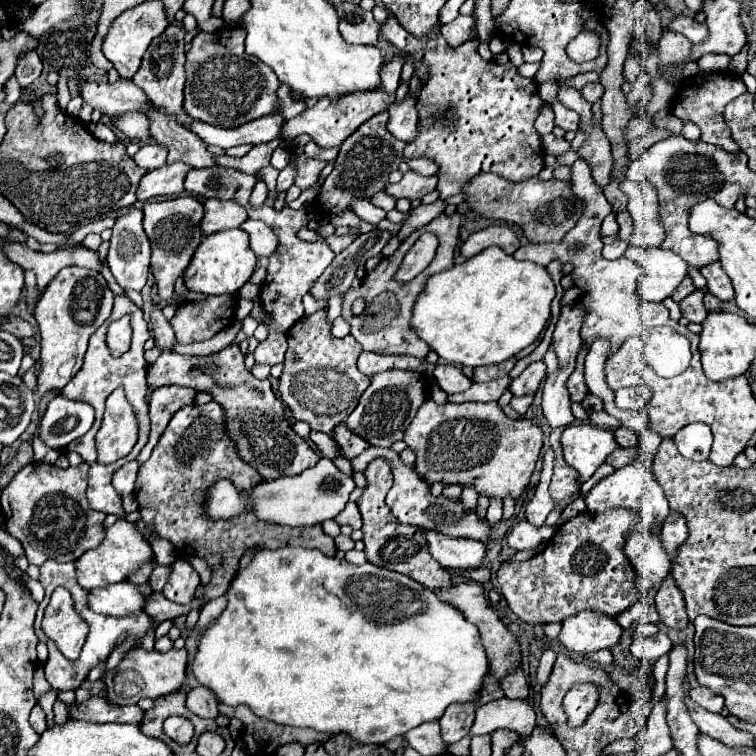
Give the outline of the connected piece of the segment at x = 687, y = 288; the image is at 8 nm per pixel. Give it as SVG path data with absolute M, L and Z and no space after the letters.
M686 276L684 280L682 280L682 284L676 288L676 292L672 294L672 300L674 302L680 302L682 298L686 298L688 294L692 294L696 288L694 288L694 284L692 284L692 280L690 280L690 276Z

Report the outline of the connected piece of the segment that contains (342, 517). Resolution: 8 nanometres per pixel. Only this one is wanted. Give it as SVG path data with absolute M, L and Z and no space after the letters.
M348 502L346 504L346 508L338 514L338 518L334 518L340 526L344 526L344 524L350 524L354 530L358 530L358 528L362 528L362 518L360 518L360 512L358 512L358 506L356 506L356 502Z

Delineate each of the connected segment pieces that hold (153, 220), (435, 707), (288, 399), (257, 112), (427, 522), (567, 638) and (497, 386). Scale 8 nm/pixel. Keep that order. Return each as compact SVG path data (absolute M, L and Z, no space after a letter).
M178 196L172 200L152 200L144 204L144 230L154 242L152 254L152 274L156 278L158 294L162 300L168 300L174 294L174 280L182 276L186 266L190 264L198 244L202 242L200 220L204 214L204 206L194 196Z
M283 547L276 550L264 549L256 552L254 558L250 560L250 564L248 564L242 572L238 572L238 576L232 580L232 586L228 588L226 596L228 596L226 610L216 618L216 622L214 622L208 630L202 632L202 636L200 636L200 640L198 640L198 650L196 650L196 656L194 656L194 662L192 662L192 672L194 672L196 680L198 680L202 686L206 686L208 690L212 690L214 696L216 696L220 702L224 702L224 704L228 704L228 706L234 706L234 708L240 706L240 704L244 704L244 706L248 706L256 716L260 716L260 718L264 718L264 720L268 718L268 720L272 720L272 722L276 722L276 724L284 724L284 726L286 726L286 724L288 724L288 726L304 726L304 728L312 728L312 730L316 730L316 732L328 732L328 734L348 732L354 740L358 740L358 742L362 742L362 744L386 744L390 738L400 736L400 734L406 734L408 730L412 730L412 728L416 728L416 726L420 726L420 724L424 724L424 722L440 720L440 716L444 714L444 710L446 710L452 702L476 700L476 694L478 694L478 690L480 690L480 682L482 682L482 678L484 678L486 672L488 672L488 658L486 658L486 654L484 654L484 646L482 646L478 628L476 628L474 624L466 622L466 618L462 618L462 612L454 610L454 608L452 608L450 604L446 604L446 602L440 602L440 600L434 596L434 592L430 592L430 590L424 588L422 584L414 582L412 578L408 578L408 576L404 576L404 574L398 574L398 572L390 572L390 570L386 570L386 568L378 568L378 566L374 566L374 564L370 564L370 562L366 562L366 564L362 564L362 566L354 566L354 564L350 564L350 562L346 562L346 560L338 560L336 557L324 556L318 549L302 547Z
M322 308L310 316L302 316L288 332L288 352L284 372L280 376L280 398L292 410L296 420L304 420L312 430L330 434L338 422L344 422L358 406L362 392L370 386L370 378L356 368L362 352L358 342L348 338L334 338L328 310Z
M224 28L212 34L200 32L192 40L192 48L186 54L188 78L184 88L184 110L190 118L230 128L274 112L280 82L266 64L244 52L244 34L244 30Z
M370 446L366 448L358 458L354 458L352 468L356 472L364 472L368 468L368 464L376 458L384 458L390 464L392 476L394 476L394 484L386 496L386 504L390 506L390 510L394 512L394 516L402 522L402 524L414 524L418 528L424 530L438 530L438 534L450 534L450 536L464 536L464 538L472 538L472 540L480 540L480 542L488 542L490 538L490 528L486 520L478 520L476 512L464 512L462 502L454 502L446 496L438 496L434 498L430 494L430 486L426 482L422 482L418 478L418 474L412 470L412 466L406 466L398 452L390 450L390 448L378 448L378 446Z
M582 610L562 620L562 632L558 640L572 652L586 654L618 644L622 628L610 616L600 612Z
M498 378L492 382L476 382L470 386L470 390L464 390L460 394L450 394L448 402L494 402L498 400L504 390L510 386L510 378Z

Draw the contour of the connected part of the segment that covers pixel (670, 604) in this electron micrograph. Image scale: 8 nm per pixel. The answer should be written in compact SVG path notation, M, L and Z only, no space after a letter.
M668 576L666 582L660 584L656 592L656 608L660 614L660 620L674 630L686 628L688 624L688 614L682 602L682 592L674 586L674 580Z

